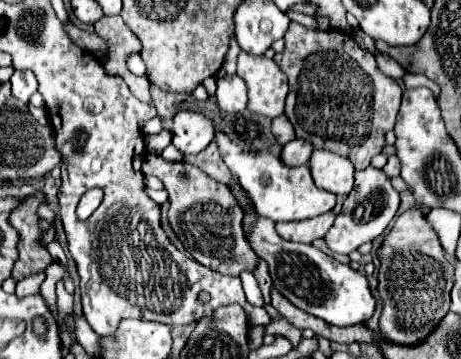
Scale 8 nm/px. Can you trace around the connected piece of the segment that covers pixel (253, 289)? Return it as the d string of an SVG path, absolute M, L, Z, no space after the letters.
M243 271L239 276L248 302L257 307L264 307L261 290L252 272Z

